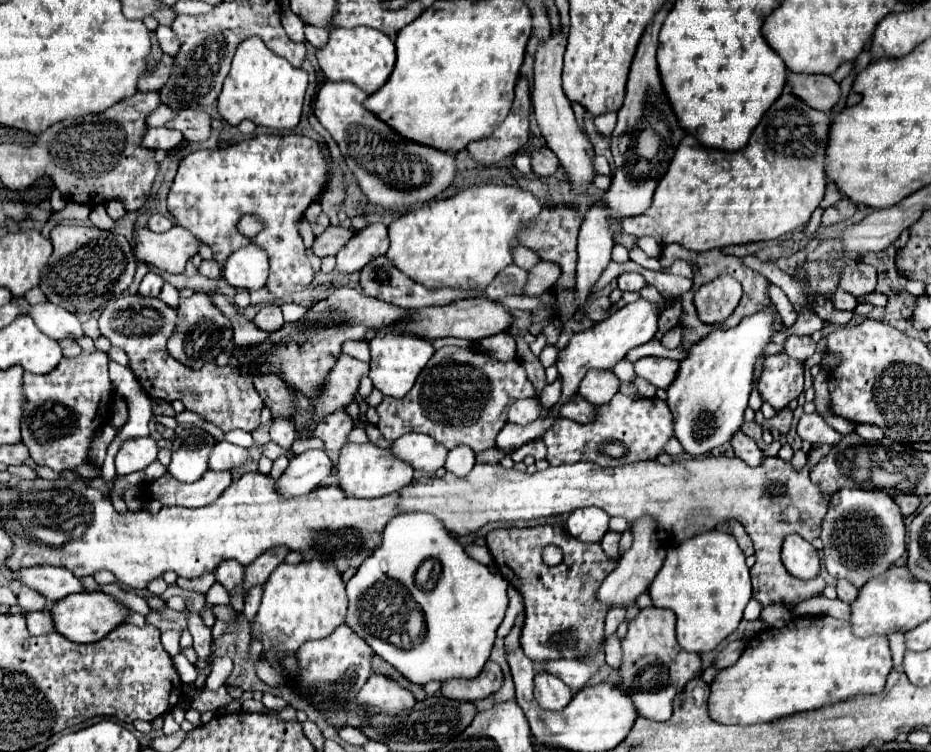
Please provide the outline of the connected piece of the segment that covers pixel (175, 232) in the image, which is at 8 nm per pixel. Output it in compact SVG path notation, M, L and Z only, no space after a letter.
M180 225L166 233L154 233L148 227L138 227L134 231L134 241L136 259L166 273L184 273L186 263L192 255L198 253L200 245L200 241Z

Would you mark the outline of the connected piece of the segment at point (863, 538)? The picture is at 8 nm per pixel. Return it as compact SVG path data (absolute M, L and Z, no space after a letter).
M846 487L830 499L820 539L824 543L826 571L836 579L848 579L852 585L862 587L872 577L884 575L904 553L904 517L888 493Z

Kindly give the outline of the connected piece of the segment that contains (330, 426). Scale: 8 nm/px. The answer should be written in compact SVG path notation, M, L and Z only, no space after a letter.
M338 409L334 417L326 417L326 421L322 421L318 429L314 429L312 437L320 437L324 441L324 451L336 465L338 453L348 443L348 435L354 427L356 427L356 421L346 413L346 409Z

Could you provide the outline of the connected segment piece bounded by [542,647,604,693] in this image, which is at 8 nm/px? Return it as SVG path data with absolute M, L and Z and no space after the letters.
M604 647L594 655L592 661L578 661L578 659L554 659L554 661L544 661L542 671L554 673L560 677L574 693L580 691L588 679L596 673L596 669L604 663Z

